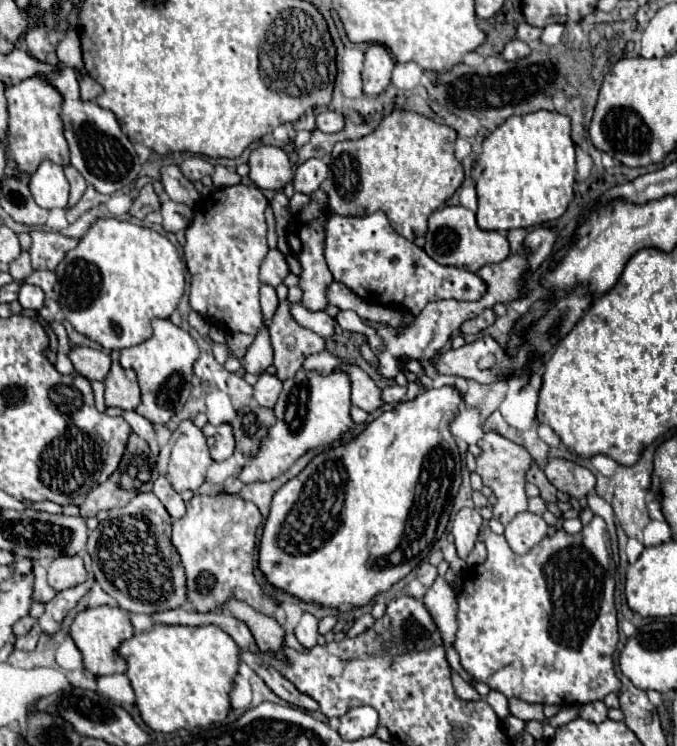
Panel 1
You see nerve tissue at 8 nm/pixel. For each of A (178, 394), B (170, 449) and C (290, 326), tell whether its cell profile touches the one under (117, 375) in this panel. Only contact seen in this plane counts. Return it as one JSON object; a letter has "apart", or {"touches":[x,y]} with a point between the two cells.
{"A":{"touches":[136,378]},"B":"apart","C":"apart"}

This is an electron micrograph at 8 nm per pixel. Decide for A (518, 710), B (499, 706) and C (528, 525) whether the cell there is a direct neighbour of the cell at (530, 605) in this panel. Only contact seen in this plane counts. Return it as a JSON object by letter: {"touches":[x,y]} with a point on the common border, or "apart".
{"A":{"touches":[526,701]},"B":{"touches":[500,693]},"C":{"touches":[519,553]}}

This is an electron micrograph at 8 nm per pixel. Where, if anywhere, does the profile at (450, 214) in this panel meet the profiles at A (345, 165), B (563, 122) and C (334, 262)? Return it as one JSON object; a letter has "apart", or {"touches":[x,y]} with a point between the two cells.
{"A":{"touches":[430,215]},"B":{"touches":[486,229]},"C":{"touches":[447,265]}}

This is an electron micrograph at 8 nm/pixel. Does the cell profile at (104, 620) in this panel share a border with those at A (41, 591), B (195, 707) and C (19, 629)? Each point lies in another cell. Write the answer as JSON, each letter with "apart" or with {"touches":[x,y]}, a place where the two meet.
{"A":"apart","B":{"touches":[121,655]},"C":"apart"}

